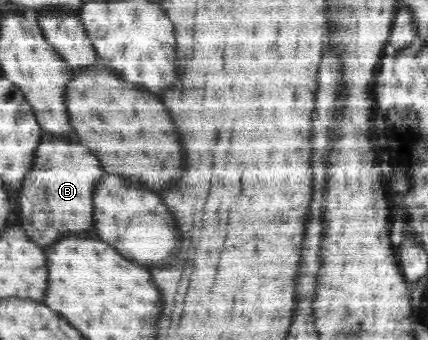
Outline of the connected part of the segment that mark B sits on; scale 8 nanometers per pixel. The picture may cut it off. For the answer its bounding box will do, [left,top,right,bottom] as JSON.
[18,134,104,246]

